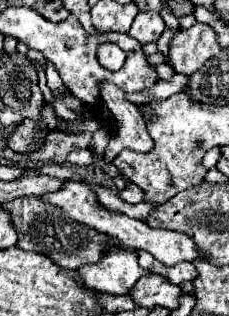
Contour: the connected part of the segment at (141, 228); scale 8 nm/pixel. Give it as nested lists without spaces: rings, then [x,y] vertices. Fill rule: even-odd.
[[[64,181],[62,187],[54,193],[46,193],[46,195],[38,195],[38,199],[50,203],[50,205],[56,205],[60,209],[64,209],[64,213],[78,221],[78,223],[84,223],[92,229],[96,229],[98,233],[106,233],[114,239],[118,239],[122,245],[126,245],[128,249],[144,249],[148,253],[152,253],[160,263],[164,265],[176,265],[180,261],[194,261],[194,259],[200,259],[200,253],[196,251],[194,247],[194,241],[182,233],[176,233],[176,231],[166,231],[166,229],[152,229],[148,227],[144,221],[138,221],[138,219],[130,219],[128,215],[120,213],[120,211],[112,211],[112,209],[106,209],[100,201],[98,201],[98,195],[90,189],[88,183],[82,183],[82,181]]]

